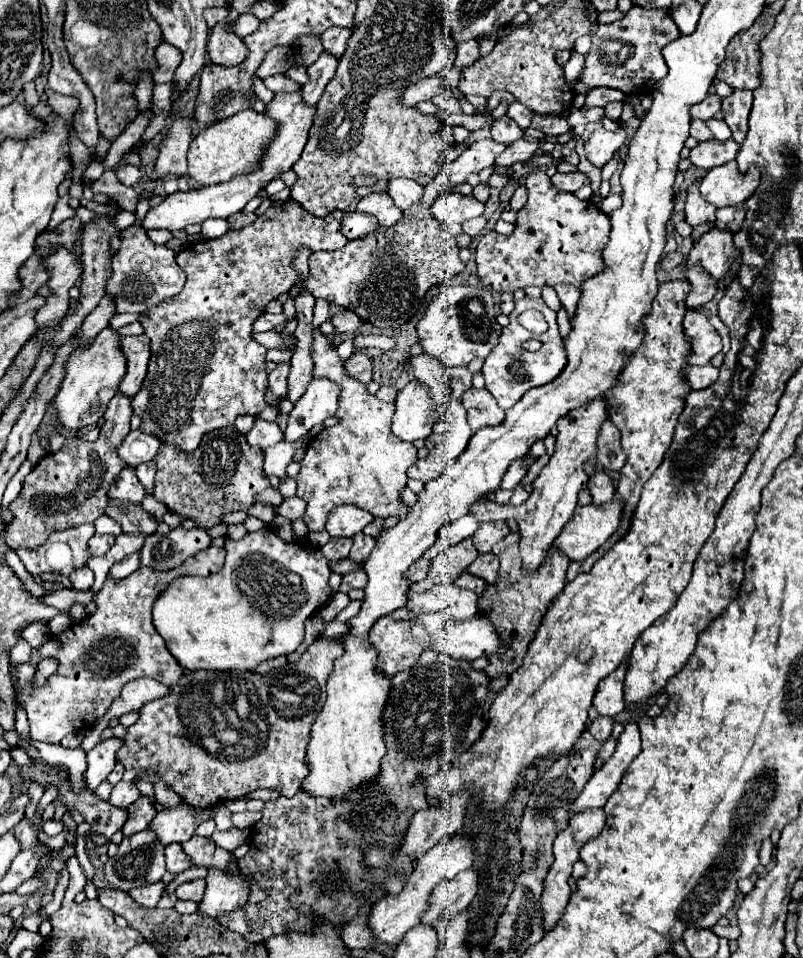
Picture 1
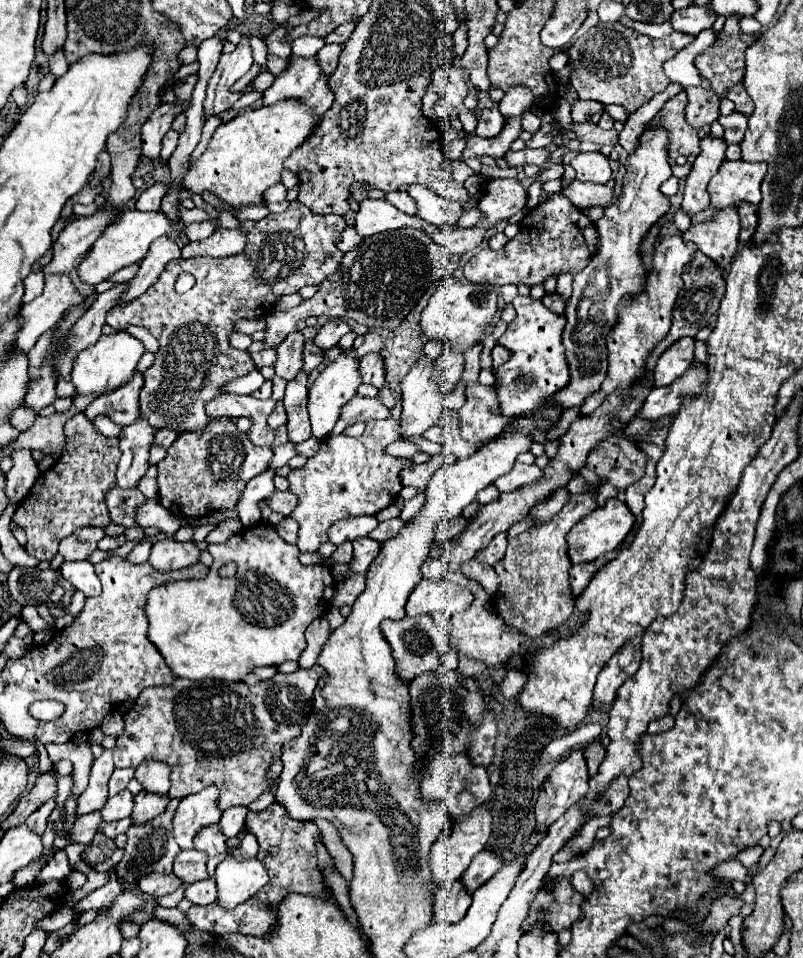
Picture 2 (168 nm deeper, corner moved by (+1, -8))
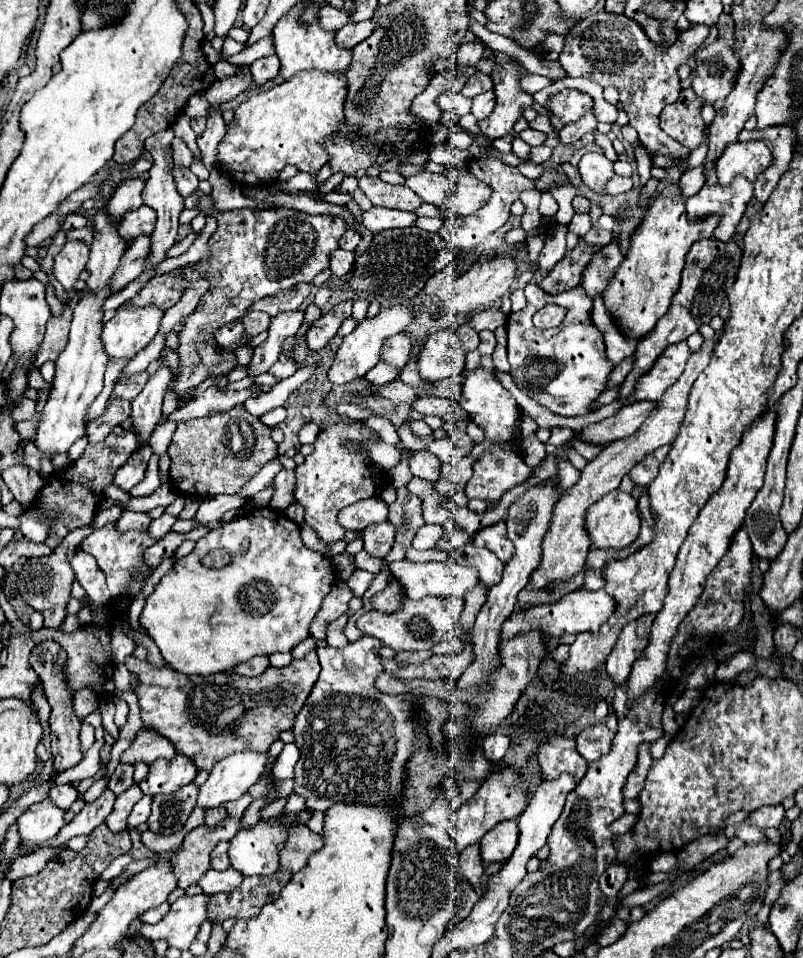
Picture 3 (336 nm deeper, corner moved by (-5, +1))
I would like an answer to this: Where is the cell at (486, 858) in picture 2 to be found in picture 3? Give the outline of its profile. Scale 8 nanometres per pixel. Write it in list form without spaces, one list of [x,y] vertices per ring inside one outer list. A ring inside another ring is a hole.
[[[515,819],[507,821],[507,823],[499,823],[499,827],[495,827],[495,831],[489,831],[483,837],[483,843],[481,843],[483,865],[489,867],[493,863],[507,861],[511,857],[511,851],[517,845],[517,839],[519,839],[519,829],[517,829]]]

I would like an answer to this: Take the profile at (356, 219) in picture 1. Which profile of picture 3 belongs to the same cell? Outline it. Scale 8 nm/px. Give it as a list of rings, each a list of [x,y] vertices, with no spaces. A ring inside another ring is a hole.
[[[345,231],[345,235],[339,239],[339,247],[345,251],[355,251],[359,241],[361,241],[361,235],[357,231]]]

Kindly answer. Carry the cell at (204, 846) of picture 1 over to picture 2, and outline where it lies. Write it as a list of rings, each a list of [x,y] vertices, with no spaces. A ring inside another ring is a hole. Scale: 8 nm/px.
[[[211,824],[209,828],[201,828],[201,832],[195,836],[195,848],[201,852],[207,852],[209,858],[217,856],[219,852],[225,852],[225,836],[219,828],[219,824]]]

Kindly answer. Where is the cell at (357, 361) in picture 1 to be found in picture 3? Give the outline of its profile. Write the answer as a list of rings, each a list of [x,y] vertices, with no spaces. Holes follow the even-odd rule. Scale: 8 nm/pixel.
[[[399,333],[399,335],[393,335],[393,337],[385,339],[379,357],[381,357],[383,363],[393,365],[401,371],[409,361],[409,353],[411,353],[411,341],[407,339],[407,335]]]

